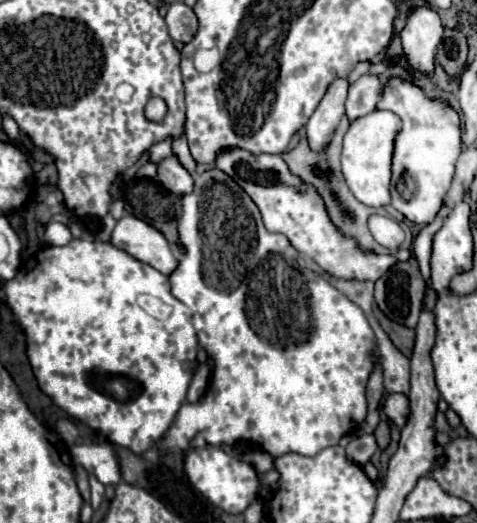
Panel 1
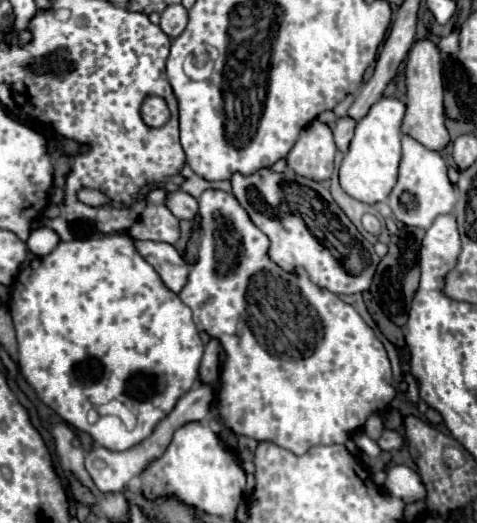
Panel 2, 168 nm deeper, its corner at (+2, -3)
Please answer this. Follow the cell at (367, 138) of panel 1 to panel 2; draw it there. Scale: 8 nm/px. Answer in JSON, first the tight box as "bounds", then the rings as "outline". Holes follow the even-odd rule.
{"bounds":[340,98,406,204],"outline":[[[382,98],[378,100],[368,116],[364,116],[360,122],[356,122],[354,138],[350,142],[348,152],[344,154],[342,166],[340,166],[340,186],[356,200],[366,204],[384,202],[390,194],[390,190],[396,184],[398,178],[398,164],[402,156],[400,140],[402,140],[402,118],[404,118],[406,106],[398,98]]]}

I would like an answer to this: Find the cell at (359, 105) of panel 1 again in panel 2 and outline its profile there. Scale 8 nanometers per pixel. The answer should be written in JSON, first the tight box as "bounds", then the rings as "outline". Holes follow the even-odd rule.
{"bounds":[334,116,356,152],"outline":[[[348,116],[336,120],[336,126],[334,126],[334,142],[336,142],[336,148],[340,152],[346,152],[348,150],[348,144],[350,144],[352,134],[354,134],[354,126],[356,126],[356,122],[352,118],[348,118]]]}

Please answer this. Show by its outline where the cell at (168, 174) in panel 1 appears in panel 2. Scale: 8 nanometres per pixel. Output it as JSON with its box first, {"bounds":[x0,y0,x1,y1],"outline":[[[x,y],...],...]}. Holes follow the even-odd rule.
{"bounds":[166,192,198,220],"outline":[[[170,192],[166,198],[166,206],[180,220],[194,220],[198,214],[198,202],[186,192]]]}

